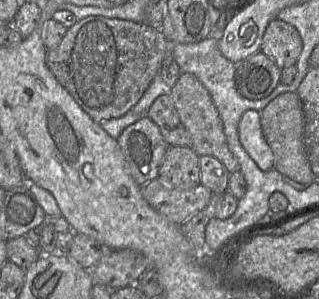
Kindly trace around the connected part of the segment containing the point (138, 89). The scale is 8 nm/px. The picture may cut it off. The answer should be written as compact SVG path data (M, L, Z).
M90 16L68 28L60 44L48 50L46 63L57 81L91 119L99 124L129 112L149 88L166 56L170 42L161 29L129 20Z

